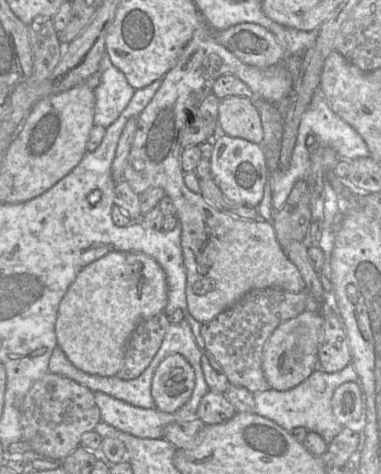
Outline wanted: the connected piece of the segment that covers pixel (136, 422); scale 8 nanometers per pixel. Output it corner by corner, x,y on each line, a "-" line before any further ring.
93,392
95,403
100,411
101,421
135,437
145,439
161,439
165,427
173,422
187,422
176,413
165,413
156,408
144,409
130,405
124,401
113,398
103,392

